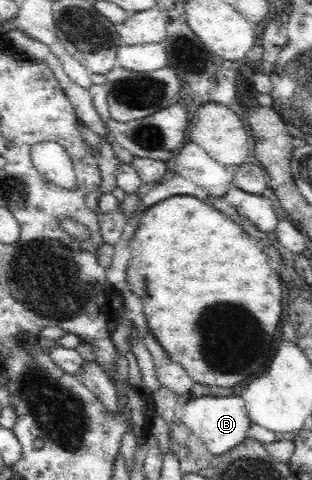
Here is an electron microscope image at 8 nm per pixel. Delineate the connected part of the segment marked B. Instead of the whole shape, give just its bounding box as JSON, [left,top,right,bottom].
[179,394,251,456]

